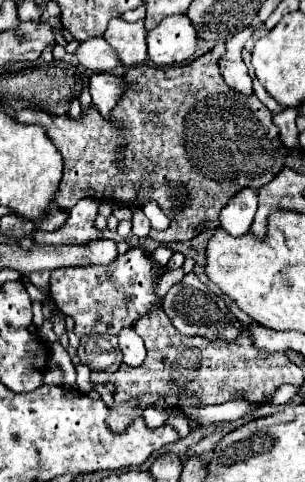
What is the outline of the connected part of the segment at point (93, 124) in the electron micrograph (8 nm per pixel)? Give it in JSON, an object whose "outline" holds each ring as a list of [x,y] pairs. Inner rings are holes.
{"outline":[[[216,44],[208,54],[200,56],[200,58],[196,58],[194,62],[188,62],[188,64],[184,64],[184,66],[170,66],[170,68],[134,66],[134,68],[130,68],[130,70],[128,70],[128,86],[130,86],[130,90],[126,90],[126,94],[120,98],[118,106],[114,106],[114,110],[112,110],[112,118],[118,120],[118,122],[126,128],[124,132],[118,132],[110,122],[106,122],[106,120],[98,114],[98,110],[96,110],[94,106],[92,106],[86,114],[82,114],[80,120],[72,120],[70,116],[52,116],[52,114],[48,114],[48,112],[40,112],[40,110],[20,110],[20,112],[16,114],[16,120],[18,120],[20,124],[38,124],[38,126],[42,126],[44,132],[48,134],[48,138],[52,140],[52,144],[54,144],[54,146],[60,150],[60,154],[62,154],[62,160],[64,160],[64,176],[62,176],[62,182],[60,182],[60,190],[58,190],[58,194],[56,194],[56,198],[54,198],[54,204],[56,204],[58,208],[62,208],[62,210],[70,210],[70,208],[72,208],[76,202],[80,202],[82,198],[96,198],[96,200],[104,200],[104,202],[106,202],[106,200],[108,200],[108,202],[128,202],[128,204],[132,204],[134,208],[142,208],[148,200],[156,200],[158,206],[168,214],[168,210],[172,208],[172,198],[174,198],[174,196],[170,196],[170,190],[166,190],[166,182],[172,180],[174,184],[184,184],[184,186],[186,186],[186,194],[190,196],[190,202],[188,202],[186,210],[182,210],[182,214],[178,214],[178,218],[174,218],[172,224],[170,224],[170,228],[176,230],[176,242],[182,242],[182,240],[194,238],[194,228],[196,228],[198,224],[202,224],[202,222],[208,224],[208,228],[220,226],[218,214],[220,214],[222,206],[226,206],[226,202],[228,202],[238,190],[242,190],[242,188],[246,188],[246,186],[260,188],[260,186],[268,184],[268,182],[282,170],[282,158],[284,158],[284,154],[286,154],[286,148],[284,148],[284,144],[280,142],[278,128],[272,124],[272,112],[270,112],[254,94],[252,94],[252,96],[244,96],[244,94],[238,94],[236,90],[232,90],[232,88],[226,86],[224,78],[222,78],[220,72],[218,72],[218,58],[222,58],[222,50],[226,50],[224,44]],[[122,142],[126,142],[126,152],[124,152],[124,168],[120,170],[118,166],[114,166],[112,158],[114,158],[116,146],[122,144]]]}

